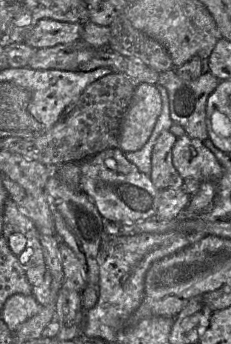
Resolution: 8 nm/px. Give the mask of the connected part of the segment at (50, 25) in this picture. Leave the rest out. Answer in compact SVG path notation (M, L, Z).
M40 19L28 32L24 43L35 49L69 44L81 39L83 25L61 22L53 19Z

